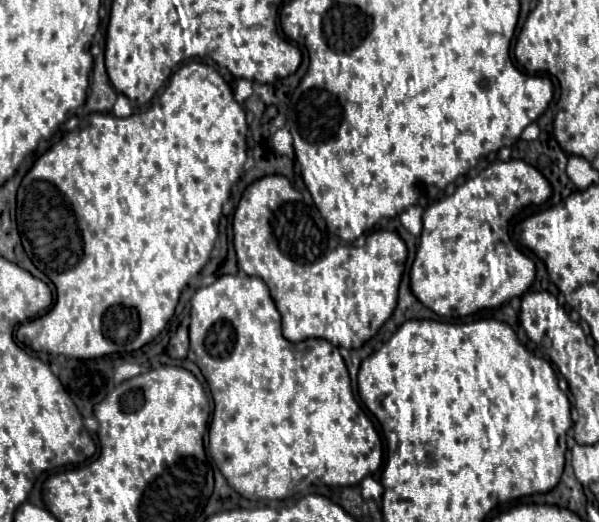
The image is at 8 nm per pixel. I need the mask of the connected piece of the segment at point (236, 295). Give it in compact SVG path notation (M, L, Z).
M243 272L239 274L225 274L219 276L213 284L199 288L193 298L191 298L191 312L189 324L189 340L190 347L188 359L194 362L207 380L209 384L210 394L213 398L213 415L208 429L209 446L208 454L213 458L213 462L217 464L217 468L221 470L221 474L225 476L225 480L229 482L229 486L233 486L241 496L249 498L249 500L257 500L257 498L285 498L289 492L301 492L301 488L313 484L315 480L327 484L327 486L355 486L359 484L365 476L373 474L379 466L381 466L381 458L383 458L383 448L381 448L381 440L379 434L373 426L373 422L367 418L367 414L361 410L361 406L357 404L353 392L351 392L351 382L349 382L349 372L347 366L339 354L339 348L323 338L309 338L303 342L289 342L283 338L281 329L281 315L275 308L275 302L269 296L269 290L265 286L265 282L261 282L261 278L255 276L247 276Z

